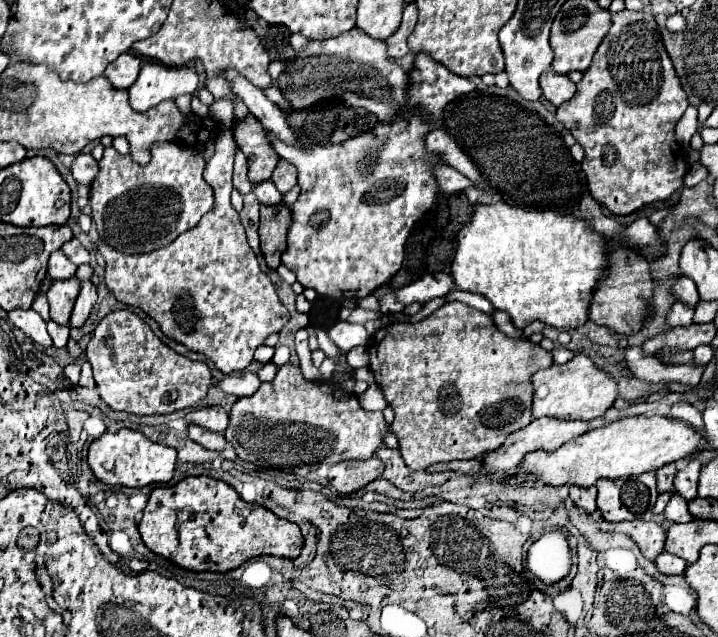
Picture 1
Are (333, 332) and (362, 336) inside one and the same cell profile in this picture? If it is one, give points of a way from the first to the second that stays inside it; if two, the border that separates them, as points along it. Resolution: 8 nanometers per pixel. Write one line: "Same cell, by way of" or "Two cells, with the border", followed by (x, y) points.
Same cell, by way of (335, 335)

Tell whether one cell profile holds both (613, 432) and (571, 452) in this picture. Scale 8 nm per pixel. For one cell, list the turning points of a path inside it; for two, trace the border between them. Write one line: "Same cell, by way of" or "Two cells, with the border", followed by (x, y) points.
Same cell, by way of (593, 446)

